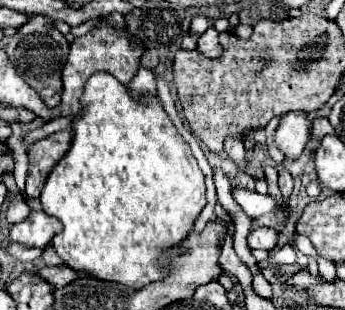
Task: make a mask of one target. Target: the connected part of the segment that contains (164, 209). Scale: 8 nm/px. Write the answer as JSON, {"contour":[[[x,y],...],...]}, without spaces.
{"contour":[[[99,72],[87,80],[83,110],[75,118],[73,144],[63,160],[53,168],[41,192],[43,212],[63,222],[63,232],[53,238],[53,248],[65,266],[99,280],[119,282],[139,290],[153,280],[165,278],[161,260],[177,248],[193,230],[207,204],[205,176],[191,154],[189,144],[165,114],[161,100],[147,96],[143,102],[131,98],[127,88],[111,74]]]}

